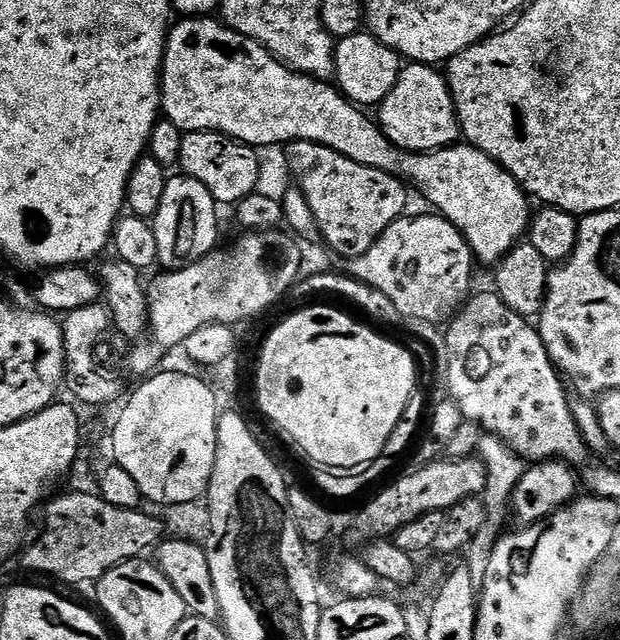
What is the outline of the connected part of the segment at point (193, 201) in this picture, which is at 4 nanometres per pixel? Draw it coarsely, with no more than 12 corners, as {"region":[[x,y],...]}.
{"region":[[172,174],[153,220],[160,268],[216,250],[215,198]]}

